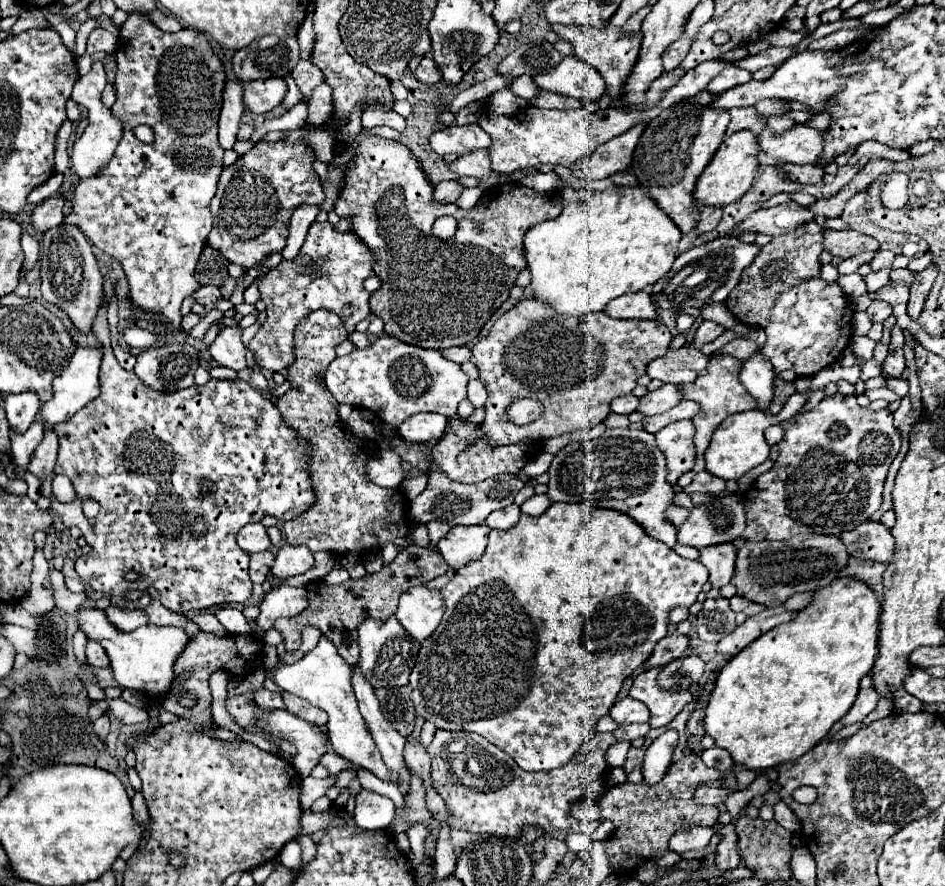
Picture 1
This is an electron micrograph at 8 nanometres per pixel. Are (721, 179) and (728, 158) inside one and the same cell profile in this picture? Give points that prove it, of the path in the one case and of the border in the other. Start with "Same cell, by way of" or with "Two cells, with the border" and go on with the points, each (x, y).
Same cell, by way of (731, 170)

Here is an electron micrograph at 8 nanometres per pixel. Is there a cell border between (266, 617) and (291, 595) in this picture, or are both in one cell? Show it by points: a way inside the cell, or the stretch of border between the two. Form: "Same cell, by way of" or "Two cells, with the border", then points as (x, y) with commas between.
Same cell, by way of (272, 606)

